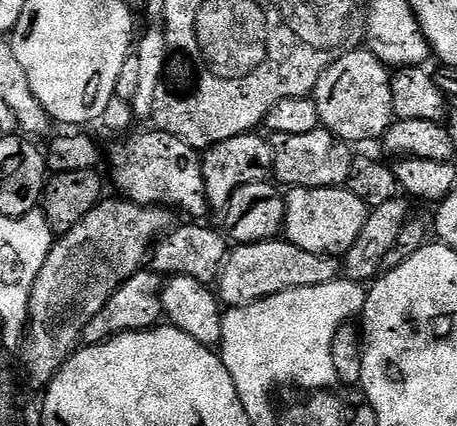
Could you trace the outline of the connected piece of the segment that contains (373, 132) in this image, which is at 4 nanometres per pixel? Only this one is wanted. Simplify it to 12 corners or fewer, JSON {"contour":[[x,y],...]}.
{"contour":[[337,58],[312,95],[322,126],[351,144],[395,121],[386,63]]}

